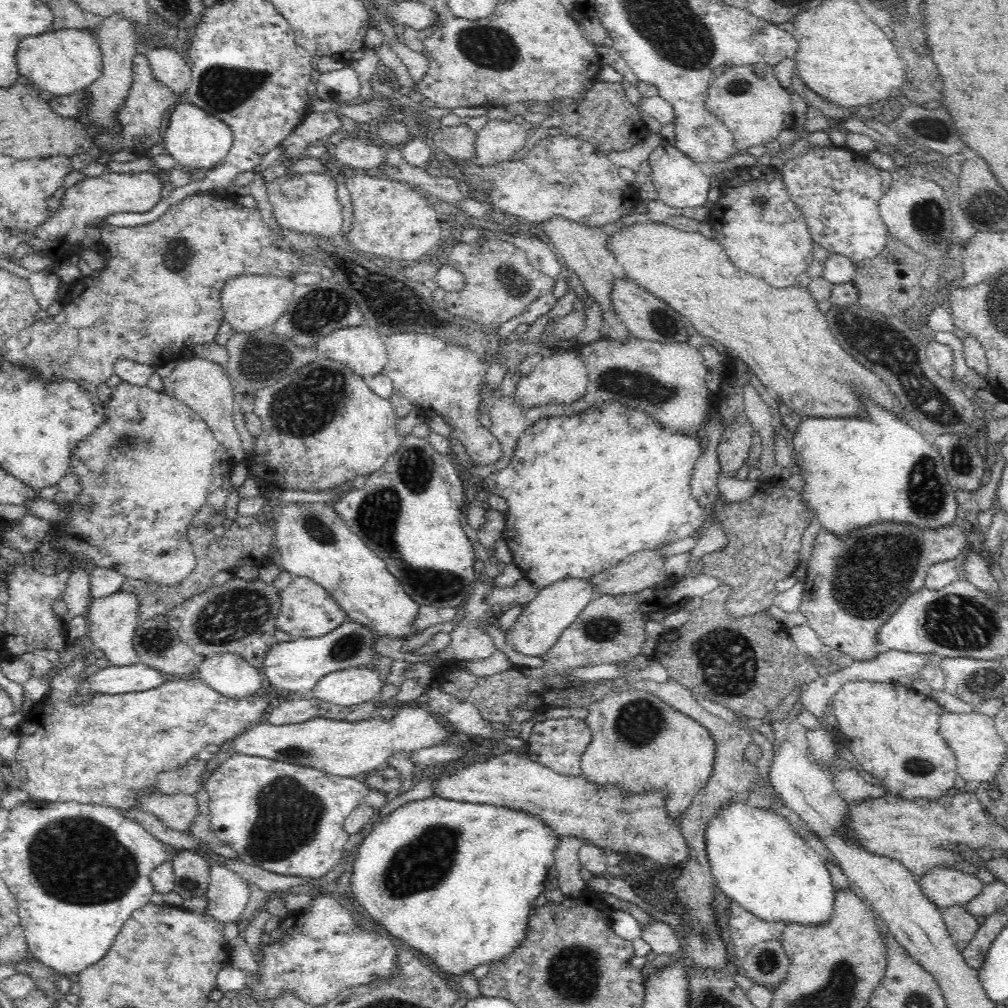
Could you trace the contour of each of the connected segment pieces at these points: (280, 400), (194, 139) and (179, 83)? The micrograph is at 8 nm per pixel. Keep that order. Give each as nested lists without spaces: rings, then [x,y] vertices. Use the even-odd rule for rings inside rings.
[[[320,354],[316,362],[306,364],[292,376],[285,376],[269,388],[262,388],[254,400],[254,410],[262,419],[262,434],[256,438],[255,454],[245,462],[252,477],[264,489],[282,488],[292,490],[323,491],[343,486],[356,476],[370,476],[378,472],[390,456],[398,450],[401,440],[397,433],[398,415],[391,400],[377,396],[357,375],[344,364]],[[324,406],[348,406],[330,416],[324,428]]]
[[[181,100],[168,113],[163,130],[166,152],[177,160],[181,168],[207,170],[215,168],[233,145],[233,132],[217,117],[198,108],[195,104]]]
[[[154,48],[146,54],[156,80],[183,99],[191,79],[191,65],[185,56],[170,48]]]

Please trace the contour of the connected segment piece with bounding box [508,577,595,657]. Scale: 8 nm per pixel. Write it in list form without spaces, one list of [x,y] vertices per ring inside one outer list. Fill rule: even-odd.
[[[568,577],[538,590],[537,596],[526,606],[509,630],[508,641],[516,651],[526,656],[542,656],[550,650],[565,628],[568,628],[595,599],[594,583],[590,579]]]

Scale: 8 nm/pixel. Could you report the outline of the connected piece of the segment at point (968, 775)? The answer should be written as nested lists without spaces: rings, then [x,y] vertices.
[[[978,712],[944,713],[938,722],[940,735],[956,755],[958,774],[967,782],[992,781],[1006,762],[1006,743],[998,734],[994,717]]]

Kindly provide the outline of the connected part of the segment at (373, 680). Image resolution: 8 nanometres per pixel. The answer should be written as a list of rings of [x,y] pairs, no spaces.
[[[370,667],[346,668],[330,672],[318,680],[314,698],[342,706],[354,706],[378,699],[382,686],[378,672]]]

